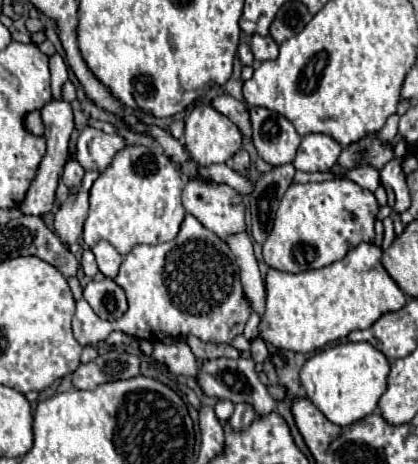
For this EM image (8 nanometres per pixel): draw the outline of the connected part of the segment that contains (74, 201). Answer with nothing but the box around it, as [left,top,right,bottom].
[54,186,88,244]

